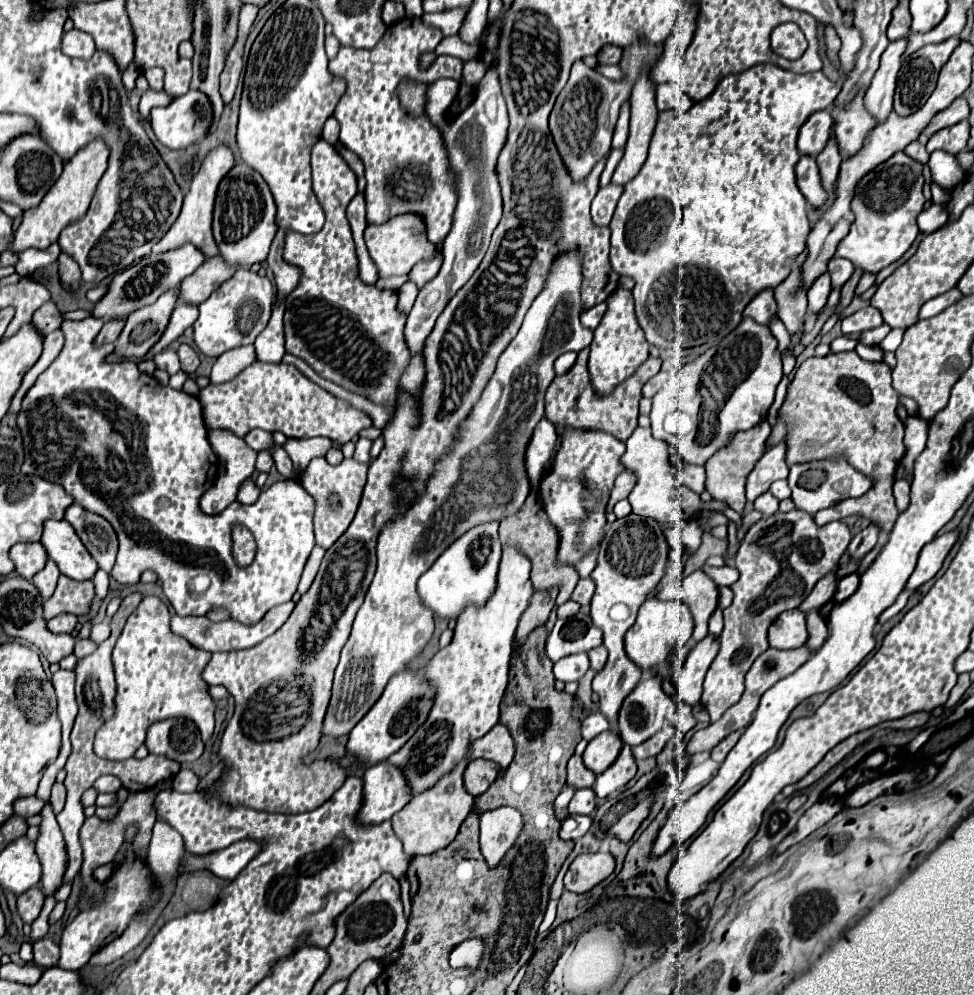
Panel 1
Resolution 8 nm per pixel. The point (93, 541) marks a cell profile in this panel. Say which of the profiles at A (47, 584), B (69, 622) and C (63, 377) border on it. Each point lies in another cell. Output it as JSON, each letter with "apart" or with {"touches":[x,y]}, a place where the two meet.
{"A":"apart","B":"apart","C":{"touches":[110,525]}}

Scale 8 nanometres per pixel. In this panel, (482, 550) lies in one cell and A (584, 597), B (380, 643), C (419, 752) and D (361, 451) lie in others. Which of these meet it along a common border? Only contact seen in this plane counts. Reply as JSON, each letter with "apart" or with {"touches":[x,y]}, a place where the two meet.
{"A":"apart","B":{"touches":[436,560]},"C":{"touches":[495,589]},"D":"apart"}

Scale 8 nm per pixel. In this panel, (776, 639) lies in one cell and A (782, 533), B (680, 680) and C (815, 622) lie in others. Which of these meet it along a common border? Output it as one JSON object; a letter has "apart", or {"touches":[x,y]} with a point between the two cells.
{"A":{"touches":[773,621]},"B":"apart","C":{"touches":[806,629]}}

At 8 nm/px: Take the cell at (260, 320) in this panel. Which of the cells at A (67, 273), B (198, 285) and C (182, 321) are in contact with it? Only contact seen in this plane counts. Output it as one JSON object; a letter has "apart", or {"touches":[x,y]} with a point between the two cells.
{"A":"apart","B":{"touches":[218,287]},"C":{"touches":[196,318]}}

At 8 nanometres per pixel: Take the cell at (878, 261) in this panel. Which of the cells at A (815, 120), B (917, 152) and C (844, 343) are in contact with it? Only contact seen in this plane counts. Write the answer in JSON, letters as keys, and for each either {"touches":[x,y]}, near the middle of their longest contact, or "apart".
{"A":"apart","B":{"touches":[912,158]},"C":"apart"}

